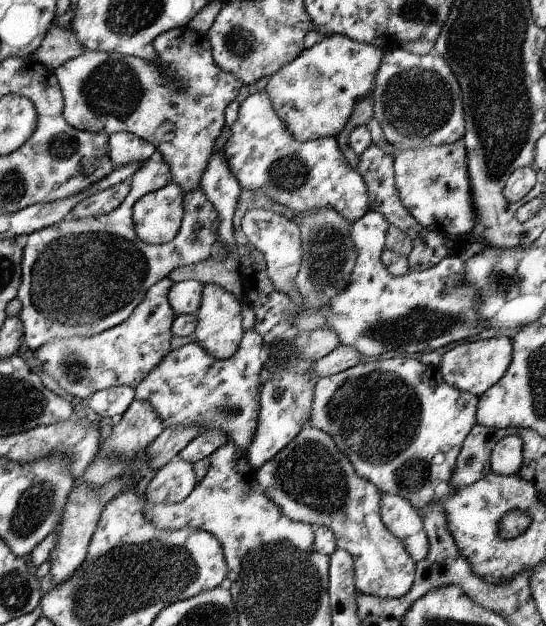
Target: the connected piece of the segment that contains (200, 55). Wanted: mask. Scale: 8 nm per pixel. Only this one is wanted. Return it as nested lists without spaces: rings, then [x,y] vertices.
[[[187,25],[184,27],[177,27],[169,32],[161,33],[156,39],[156,50],[158,59],[153,64],[151,61],[146,61],[136,56],[122,55],[118,52],[99,52],[86,49],[86,51],[77,58],[68,60],[66,63],[60,65],[55,70],[55,76],[61,85],[61,92],[65,96],[65,117],[71,126],[84,130],[85,132],[104,132],[109,135],[118,132],[130,132],[151,144],[157,146],[158,156],[164,157],[172,166],[173,182],[177,183],[184,190],[184,195],[188,196],[190,192],[198,191],[200,189],[202,177],[206,167],[208,167],[209,157],[213,153],[216,145],[217,137],[222,133],[222,125],[224,125],[224,109],[228,108],[230,103],[238,97],[240,89],[243,89],[243,83],[234,74],[228,73],[221,68],[213,57],[213,46],[209,40],[209,34],[203,31],[196,31],[190,29]]]

